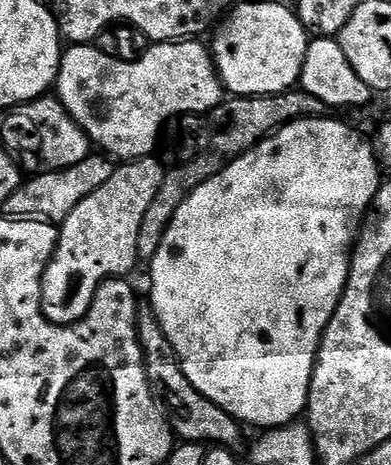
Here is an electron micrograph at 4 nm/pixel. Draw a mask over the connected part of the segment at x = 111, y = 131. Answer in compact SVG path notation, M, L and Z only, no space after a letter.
M181 40L149 47L133 62L124 62L123 57L111 58L92 44L69 45L60 55L55 97L88 133L93 147L116 160L155 155L160 129L168 118L207 115L226 97L211 49L205 43L203 46L200 40Z

